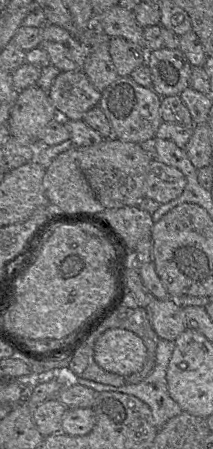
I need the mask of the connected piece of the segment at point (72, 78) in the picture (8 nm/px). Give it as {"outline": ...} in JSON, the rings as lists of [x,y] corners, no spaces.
{"outline":[[[67,71],[55,78],[48,96],[58,117],[82,121],[88,110],[98,106],[100,94],[84,71]]]}

